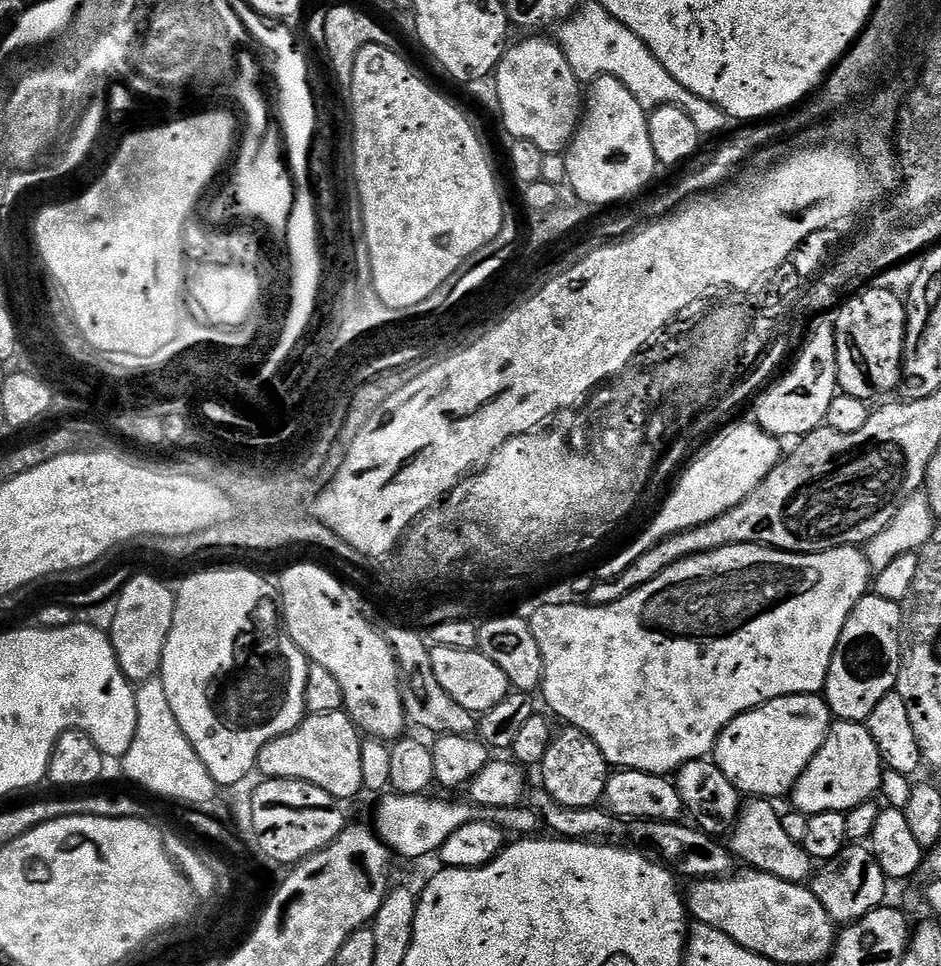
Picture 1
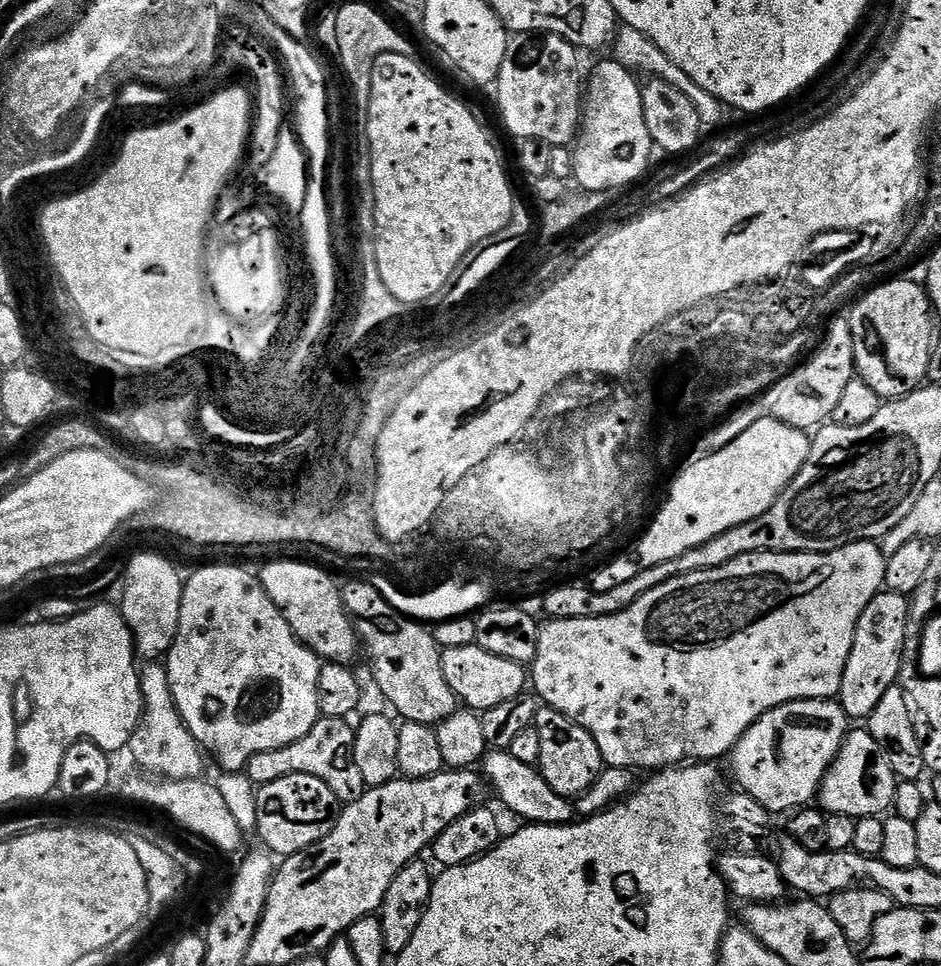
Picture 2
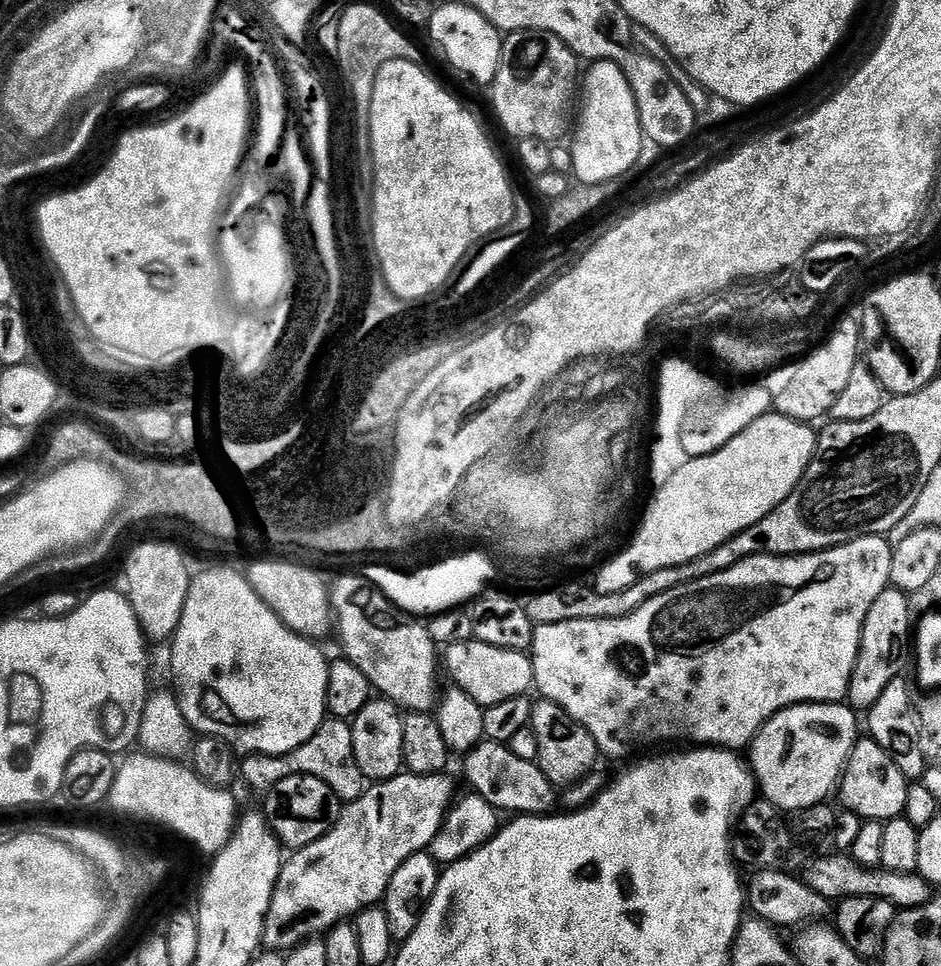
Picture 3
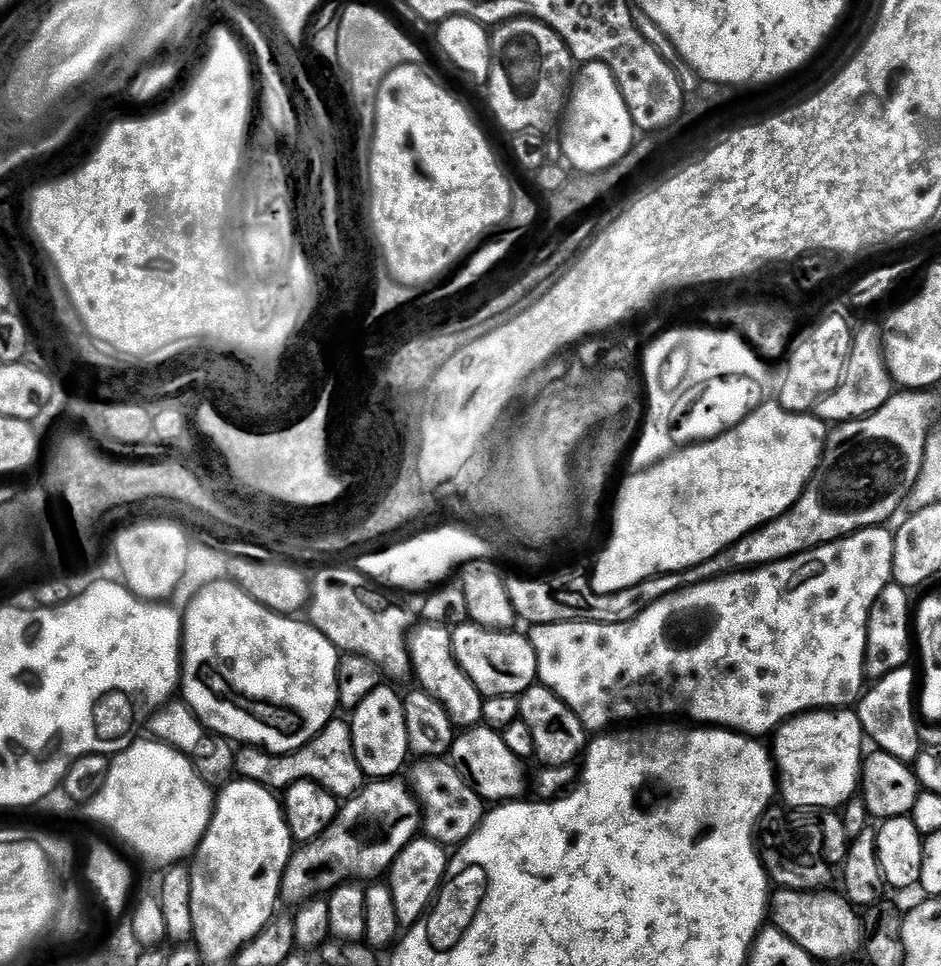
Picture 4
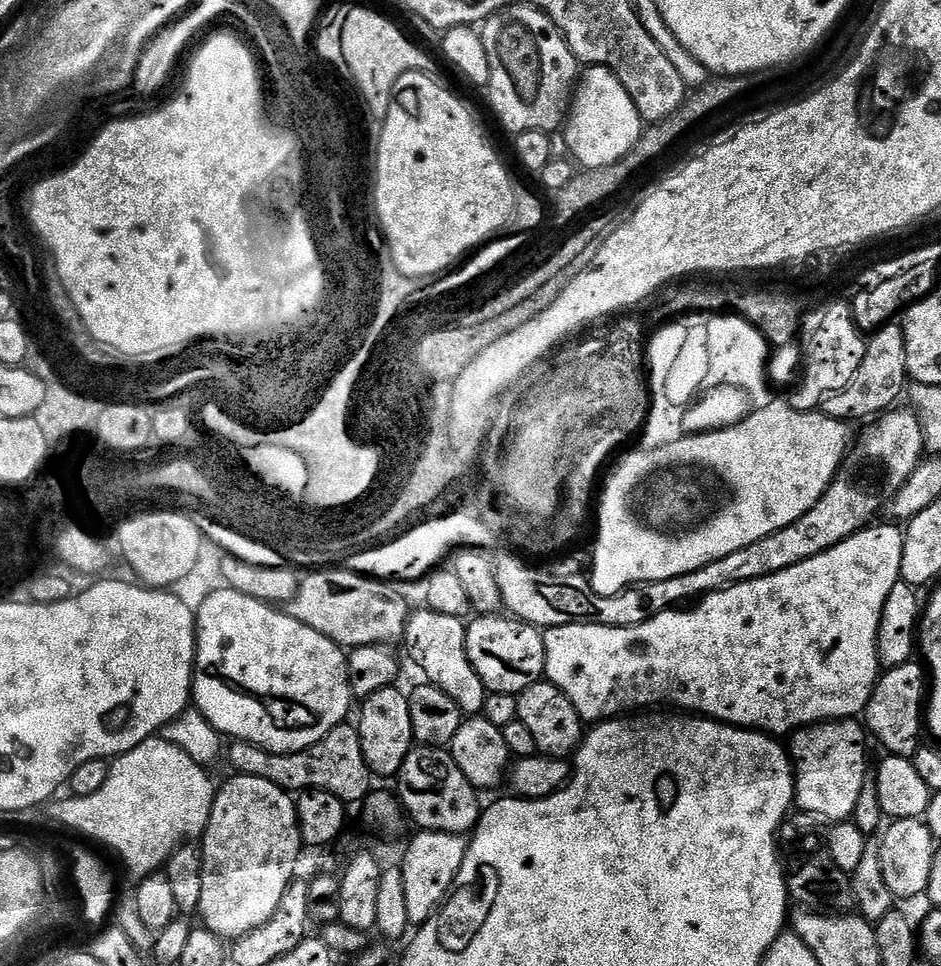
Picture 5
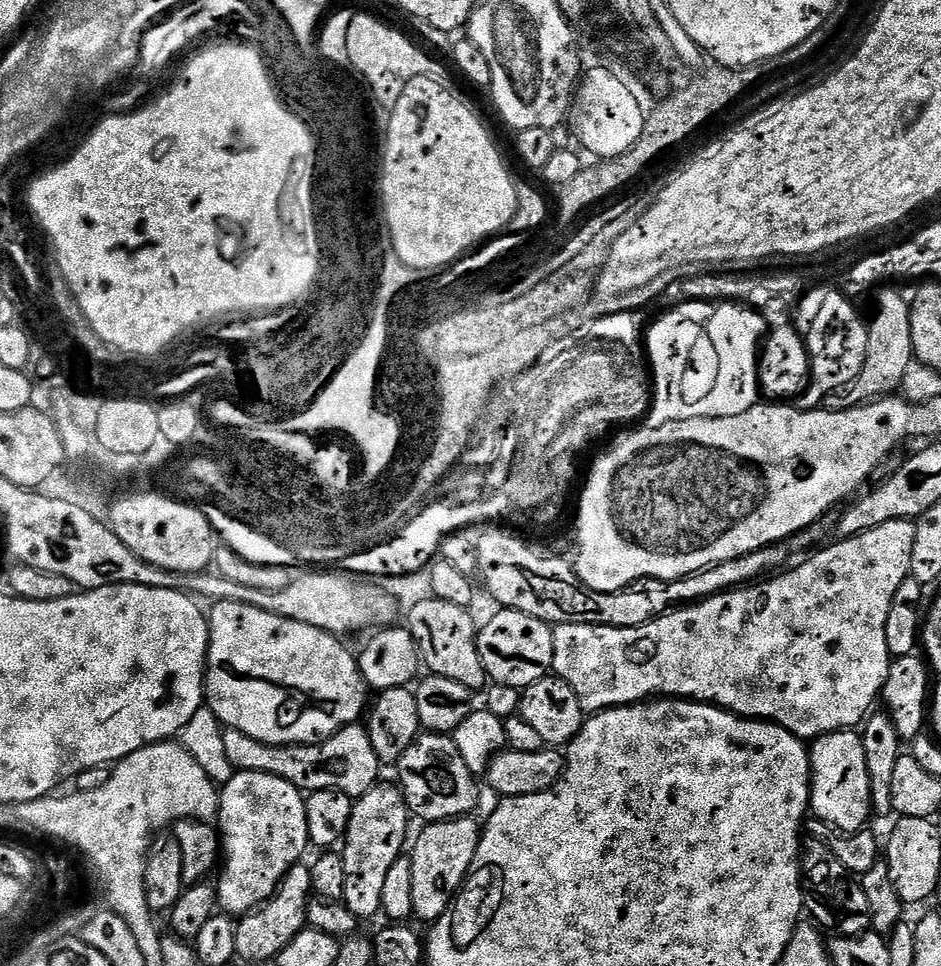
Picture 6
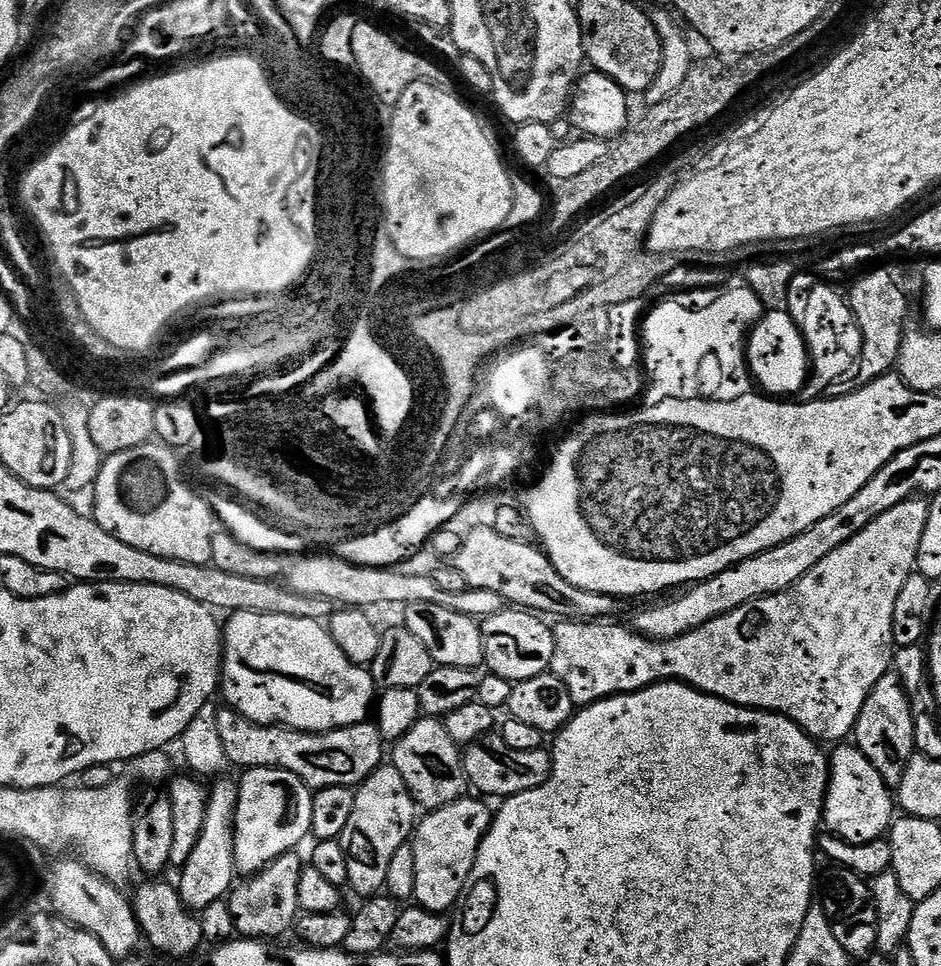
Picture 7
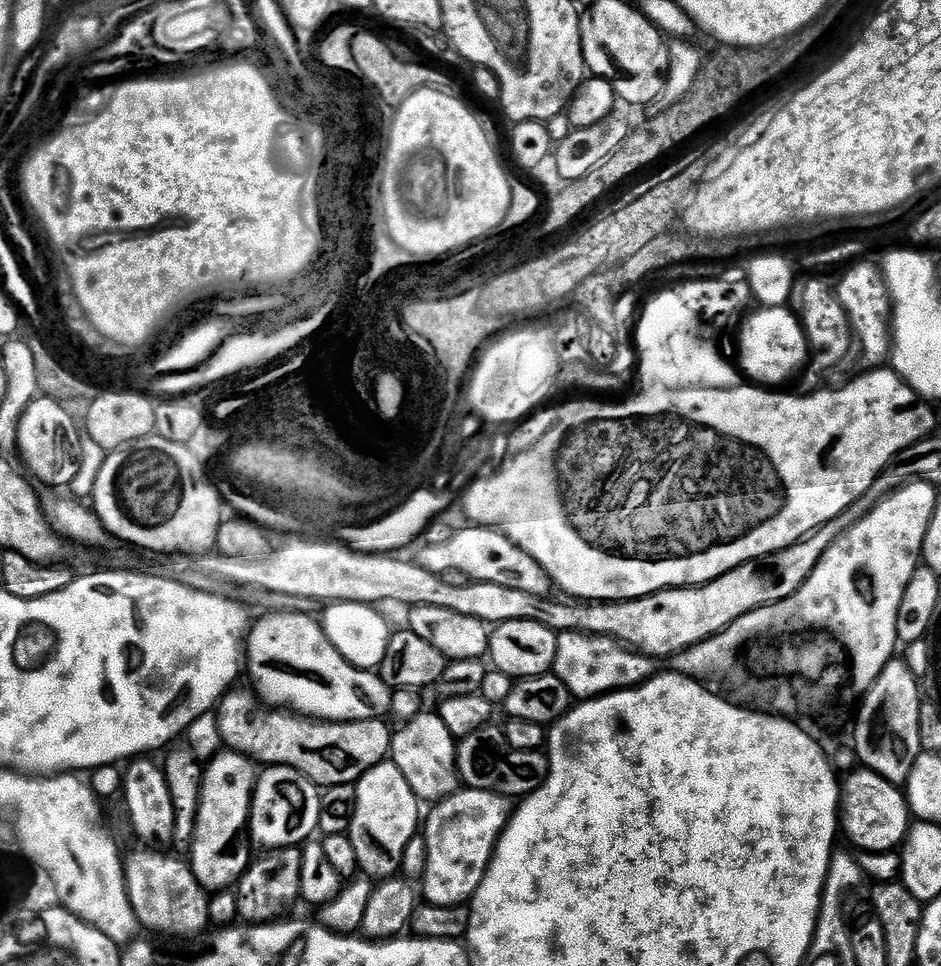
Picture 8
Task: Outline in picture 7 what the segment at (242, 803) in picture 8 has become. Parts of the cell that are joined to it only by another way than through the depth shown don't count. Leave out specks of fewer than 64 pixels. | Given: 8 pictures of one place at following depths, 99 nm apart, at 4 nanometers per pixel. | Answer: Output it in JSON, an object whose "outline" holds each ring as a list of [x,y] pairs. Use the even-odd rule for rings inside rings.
{"outline":[[[235,779],[215,781],[212,792],[207,793],[205,806],[205,824],[202,826],[201,837],[194,846],[189,861],[179,873],[178,891],[182,902],[193,913],[200,914],[211,903],[225,899],[234,887],[237,879],[236,859],[234,858],[234,834],[236,833],[236,794],[238,784]]]}

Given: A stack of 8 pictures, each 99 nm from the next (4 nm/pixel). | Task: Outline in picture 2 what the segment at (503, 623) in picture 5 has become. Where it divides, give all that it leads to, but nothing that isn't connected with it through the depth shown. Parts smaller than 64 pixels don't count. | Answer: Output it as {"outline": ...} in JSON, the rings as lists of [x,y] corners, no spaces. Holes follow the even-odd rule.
{"outline":[[[477,644],[443,649],[440,661],[442,674],[446,674],[446,682],[450,682],[457,701],[477,714],[494,710],[494,706],[502,706],[502,702],[510,702],[510,698],[518,698],[530,680],[525,665],[510,662],[510,658],[498,658],[498,654],[490,654],[490,650],[482,650]]]}

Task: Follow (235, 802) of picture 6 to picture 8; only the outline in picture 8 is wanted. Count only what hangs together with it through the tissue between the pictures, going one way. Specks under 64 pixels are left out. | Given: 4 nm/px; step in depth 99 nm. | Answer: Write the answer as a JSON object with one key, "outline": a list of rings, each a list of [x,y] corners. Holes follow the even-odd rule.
{"outline":[[[268,766],[257,775],[256,788],[252,791],[252,812],[248,816],[247,831],[257,840],[260,846],[279,846],[290,848],[303,845],[319,829],[318,806],[321,789],[298,770],[286,766]]]}

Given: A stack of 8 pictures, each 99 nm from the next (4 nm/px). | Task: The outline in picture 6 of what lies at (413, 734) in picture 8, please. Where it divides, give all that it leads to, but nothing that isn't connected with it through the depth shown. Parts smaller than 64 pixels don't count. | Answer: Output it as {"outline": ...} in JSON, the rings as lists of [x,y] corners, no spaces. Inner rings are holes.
{"outline":[[[425,731],[416,737],[400,756],[400,781],[398,787],[404,793],[408,811],[420,822],[455,820],[457,816],[475,813],[477,777],[462,762],[458,746],[454,746],[451,735]]]}

